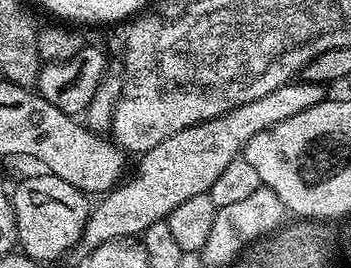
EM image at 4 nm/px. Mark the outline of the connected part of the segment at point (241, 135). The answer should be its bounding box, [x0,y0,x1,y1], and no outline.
[81,79,327,251]

